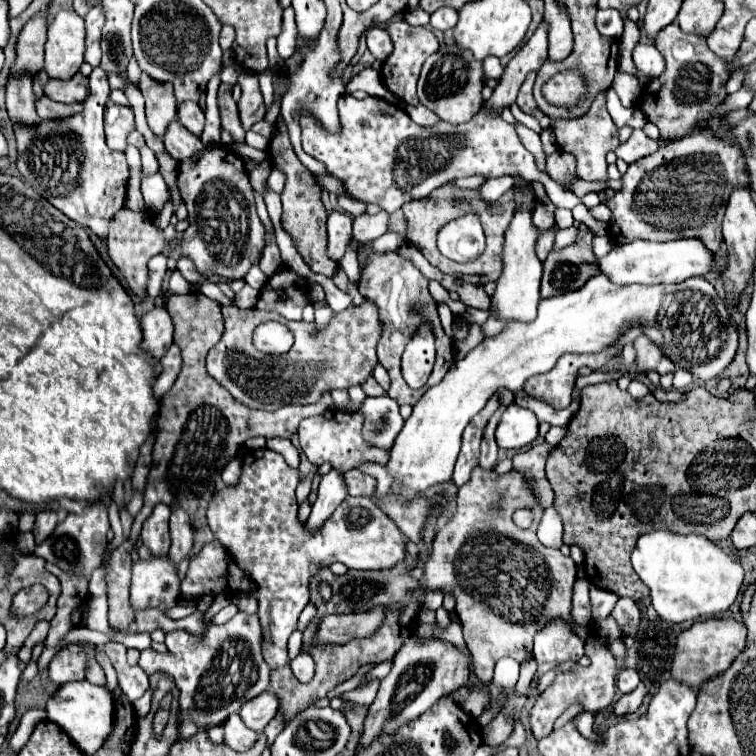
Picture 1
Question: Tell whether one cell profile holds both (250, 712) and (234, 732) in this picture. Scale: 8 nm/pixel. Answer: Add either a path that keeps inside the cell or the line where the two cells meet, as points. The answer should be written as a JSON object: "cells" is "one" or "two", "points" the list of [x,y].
{"cells":"two","points":[[238,713],[241,716],[241,719],[245,722],[245,725],[249,726],[249,729],[253,729],[253,731],[257,731],[257,733],[260,734]]}

